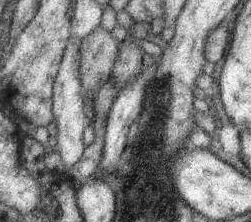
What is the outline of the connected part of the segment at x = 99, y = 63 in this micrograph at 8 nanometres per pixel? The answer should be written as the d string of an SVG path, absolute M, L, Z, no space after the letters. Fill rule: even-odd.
M102 26L96 27L83 38L82 41L82 72L83 96L85 98L85 112L90 118L90 124L96 116L94 98L98 90L108 82L114 66L118 62L120 42L112 31Z

